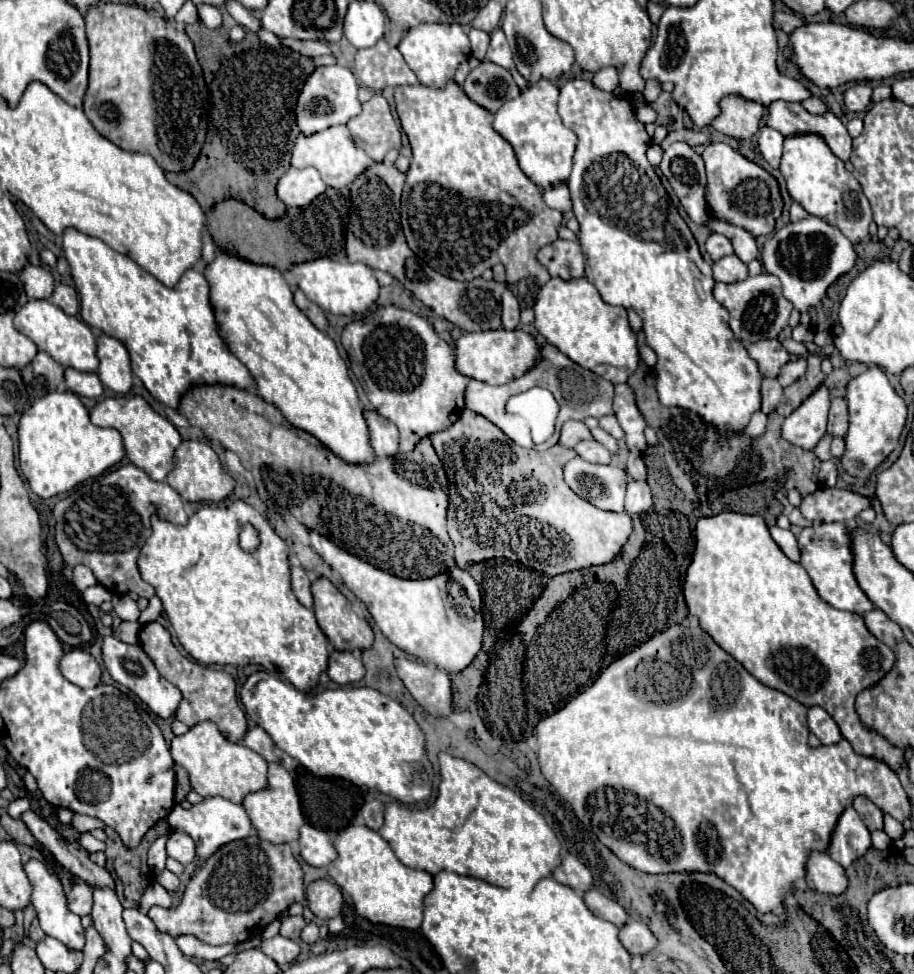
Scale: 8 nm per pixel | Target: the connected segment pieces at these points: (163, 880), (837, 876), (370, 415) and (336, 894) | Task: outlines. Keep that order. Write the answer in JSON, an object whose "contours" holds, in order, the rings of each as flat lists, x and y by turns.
{"contours":[[[163,869,163,871,159,873,157,881,159,881,165,889,169,889,169,891,177,891,177,887,179,887,179,877,177,877,175,873,171,873,169,869]],[[811,851,805,871,809,885,815,887,819,893,839,895,843,893,843,889,847,889,845,869,837,861,833,861,827,853]],[[363,411,369,429,369,443,375,455,395,455,399,451,399,431,377,411]],[[321,879,321,881,313,881,309,887,307,887,307,901,309,901,309,909,323,921,329,921,333,917,337,917,341,913,341,907,343,907,343,895,341,895,341,889,327,881,327,879]]]}

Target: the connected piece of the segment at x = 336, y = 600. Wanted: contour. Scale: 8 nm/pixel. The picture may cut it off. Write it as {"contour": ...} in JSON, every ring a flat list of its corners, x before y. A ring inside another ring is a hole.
{"contour":[[317,579,313,585,311,585,311,591,313,591,313,597,315,597,315,617,317,617,317,623,319,627,325,631,329,643,333,643,333,647,337,651,365,651,365,649,371,649,373,647,373,631,369,627,367,621,359,619,353,611,351,611,351,605,349,601,345,599,343,593,339,593,339,589,329,581,329,579]]}

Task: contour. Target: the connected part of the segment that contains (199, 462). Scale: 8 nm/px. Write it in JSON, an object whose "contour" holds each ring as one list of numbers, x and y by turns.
{"contour":[[183,441,175,451,175,469,169,473,167,483,191,503,221,503,235,489,235,479,223,471,217,453,203,441]]}

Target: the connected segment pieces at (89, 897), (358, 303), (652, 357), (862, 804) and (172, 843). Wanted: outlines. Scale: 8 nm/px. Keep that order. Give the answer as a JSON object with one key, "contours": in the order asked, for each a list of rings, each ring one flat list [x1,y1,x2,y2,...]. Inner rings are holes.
{"contours":[[[75,883,67,897,71,897,69,905,71,905,73,913,79,913,81,917,91,913,91,909,93,909,93,887,91,885]],[[319,257,313,261,295,263,291,267,291,273,297,277,297,285,307,295,309,301,317,303,319,307,335,315,351,317,355,313,363,313,377,301,379,295,379,283,373,275,373,269,363,263,345,263,345,261,333,261,329,257]],[[643,331,637,335,637,343,639,343,639,351,641,351,641,357,643,357,643,361,649,365,649,367,655,367,655,363,657,363,657,355,655,355,655,351,651,349,651,347,647,347,645,345,645,335,643,335]],[[863,795,855,797,853,807,859,813,859,817,865,821,865,825,869,827,869,831,883,829,883,811,875,803,871,803,867,797,863,797]],[[173,831,169,835,169,841,167,841,167,855,173,857,173,859,177,859,179,863,187,865,187,863,191,863,197,857,195,841,187,833]]]}

